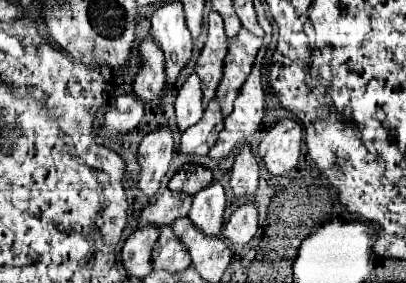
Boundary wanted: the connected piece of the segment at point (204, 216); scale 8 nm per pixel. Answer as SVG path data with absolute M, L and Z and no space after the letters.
M214 180L208 188L192 196L192 208L190 208L188 218L198 230L202 230L202 234L220 236L222 224L224 224L222 222L224 208L226 208L224 188Z

